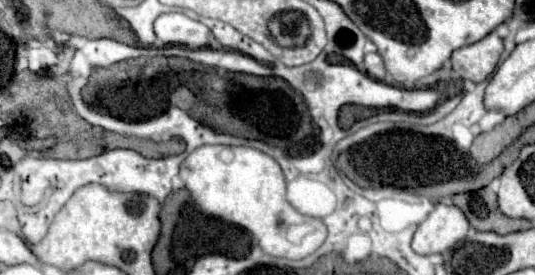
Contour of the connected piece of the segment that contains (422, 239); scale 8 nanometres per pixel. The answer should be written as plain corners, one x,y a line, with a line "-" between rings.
437,204
429,218
417,228
411,248
417,254
443,254
467,236
469,222
457,206

